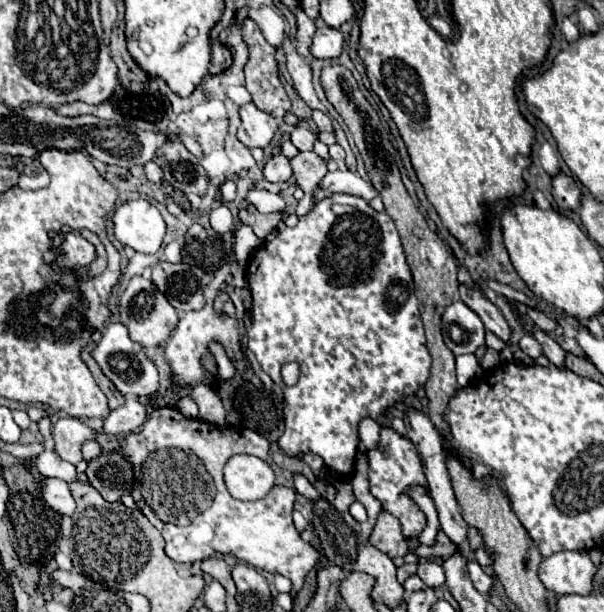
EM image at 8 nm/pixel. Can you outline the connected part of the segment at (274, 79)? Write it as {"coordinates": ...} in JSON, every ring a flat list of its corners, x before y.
{"coordinates":[[245,20,243,22,241,34,243,34,243,42,249,48,249,60,243,66,243,72,245,72,245,88,251,94,253,104,259,110,275,116,277,120,283,120,285,112,291,110,291,100,289,100,289,96,287,96,287,92,285,92,285,88,281,84,281,78,279,78,279,68,277,68,277,62,275,62,275,46,271,46,263,38,259,26,253,20]]}

